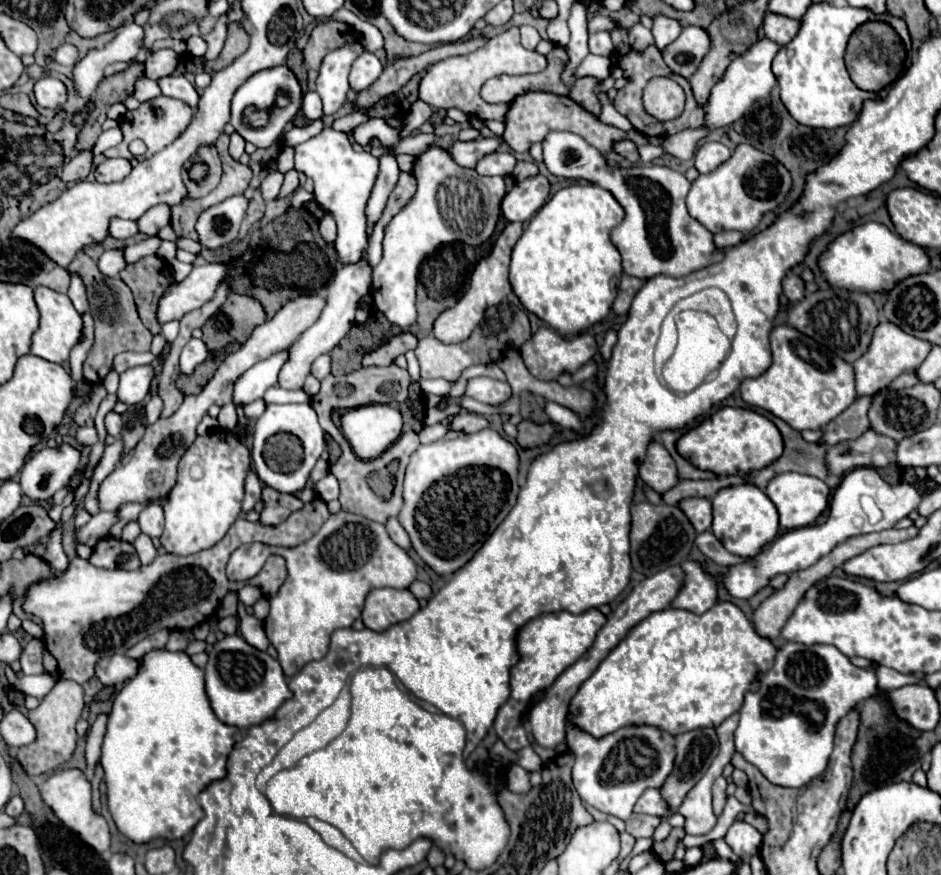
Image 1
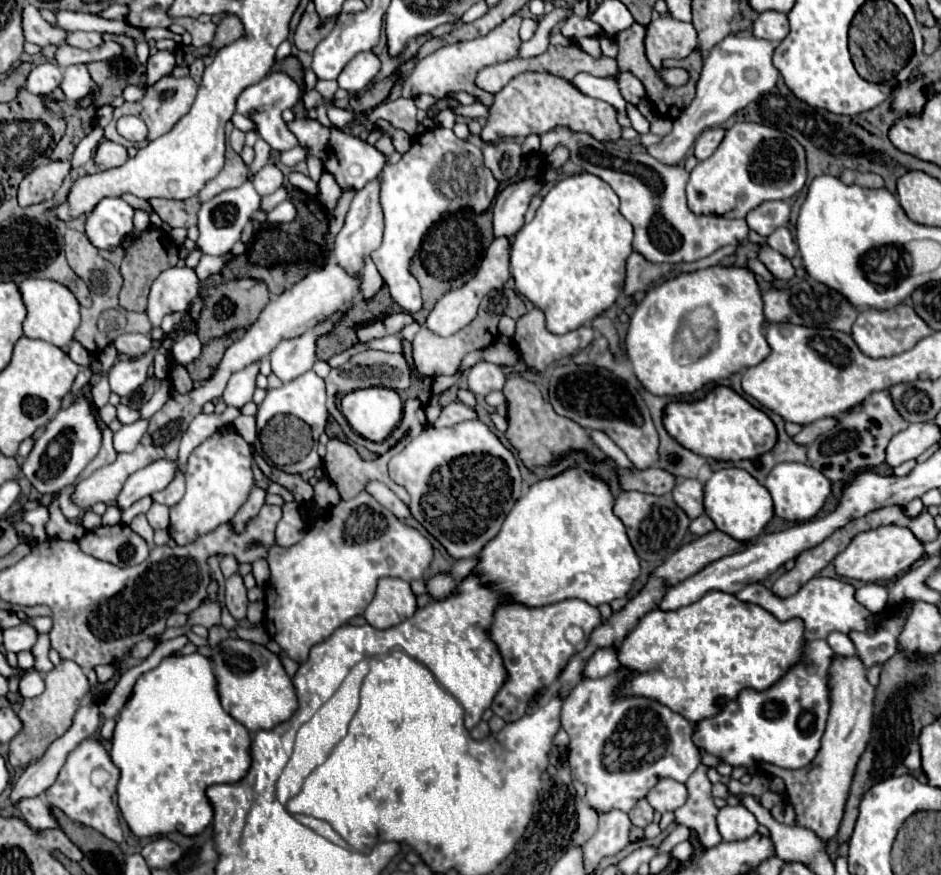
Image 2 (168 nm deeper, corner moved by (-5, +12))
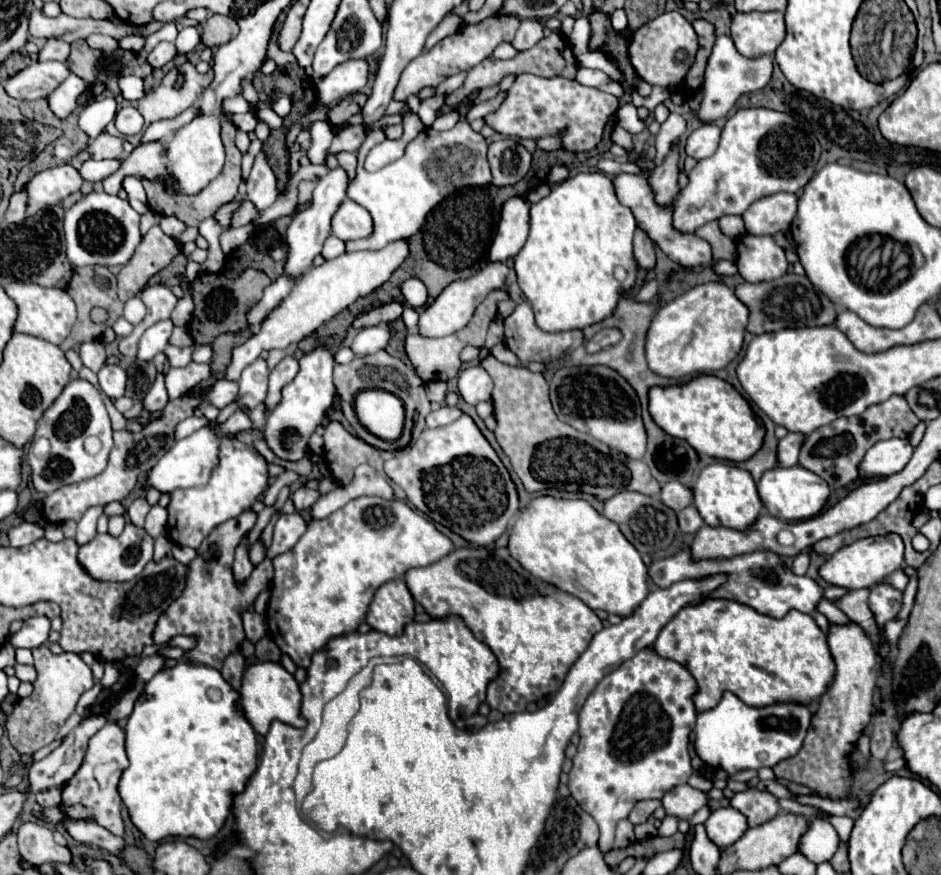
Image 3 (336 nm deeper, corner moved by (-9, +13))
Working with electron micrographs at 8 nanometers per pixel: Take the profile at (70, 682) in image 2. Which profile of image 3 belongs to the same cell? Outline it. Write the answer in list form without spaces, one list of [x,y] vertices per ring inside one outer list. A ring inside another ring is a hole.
[[[47,645],[35,647],[31,651],[35,657],[35,669],[39,673],[33,683],[35,687],[33,695],[27,699],[21,699],[7,719],[7,735],[19,755],[23,753],[33,755],[37,749],[55,741],[59,737],[59,729],[73,715],[79,697],[95,685],[91,669],[83,663],[79,655],[73,655],[73,653],[53,655]]]

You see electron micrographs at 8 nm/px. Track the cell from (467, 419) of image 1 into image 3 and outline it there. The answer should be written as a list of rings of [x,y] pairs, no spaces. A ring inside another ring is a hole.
[[[441,407],[441,409],[431,411],[431,413],[427,415],[427,427],[429,427],[429,429],[435,429],[435,427],[449,425],[449,423],[453,423],[455,419],[459,419],[461,415],[463,415],[463,413],[461,413],[461,409],[457,409],[457,407]]]

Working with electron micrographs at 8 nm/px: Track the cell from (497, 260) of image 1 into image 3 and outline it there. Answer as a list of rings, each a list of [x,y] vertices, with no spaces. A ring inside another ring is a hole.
[[[495,261],[495,263],[489,263],[487,267],[483,267],[473,277],[469,277],[465,281],[453,281],[451,285],[447,285],[441,291],[441,295],[435,299],[435,303],[421,311],[421,315],[419,315],[419,331],[421,331],[421,335],[425,335],[425,337],[445,337],[445,335],[457,333],[461,327],[465,327],[471,321],[477,305],[493,289],[501,289],[503,287],[503,283],[507,279],[507,273],[509,273],[507,265],[501,263],[501,261]]]

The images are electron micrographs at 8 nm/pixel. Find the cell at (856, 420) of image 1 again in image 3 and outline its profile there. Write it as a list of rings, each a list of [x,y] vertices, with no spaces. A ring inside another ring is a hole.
[[[787,433],[779,441],[779,465],[785,465],[785,467],[797,465],[799,451],[801,451],[801,445],[803,445],[805,437],[807,435],[803,435],[803,433]]]

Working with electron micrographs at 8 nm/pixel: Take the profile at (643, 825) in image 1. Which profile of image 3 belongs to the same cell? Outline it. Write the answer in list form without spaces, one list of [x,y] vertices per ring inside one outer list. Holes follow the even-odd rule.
[[[639,801],[637,803],[637,807],[631,811],[631,815],[629,815],[629,821],[633,823],[633,825],[639,825],[639,823],[645,823],[651,815],[653,815],[653,811],[659,807],[659,801]]]

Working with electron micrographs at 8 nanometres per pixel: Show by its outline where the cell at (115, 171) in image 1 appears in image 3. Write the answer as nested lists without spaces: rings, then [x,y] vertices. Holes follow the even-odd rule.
[[[101,133],[97,139],[91,141],[87,151],[93,159],[119,159],[123,155],[123,139]]]

